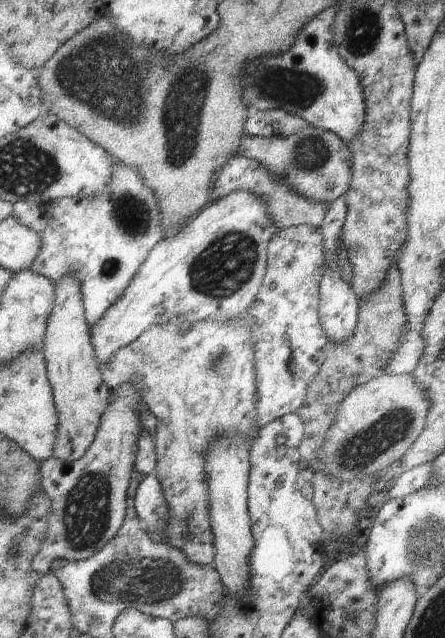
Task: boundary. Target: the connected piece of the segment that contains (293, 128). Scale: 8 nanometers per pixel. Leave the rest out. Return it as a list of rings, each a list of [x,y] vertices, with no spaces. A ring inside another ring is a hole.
[[[280,107],[251,111],[244,123],[245,134],[255,137],[298,136],[312,128],[314,127],[303,118]]]

